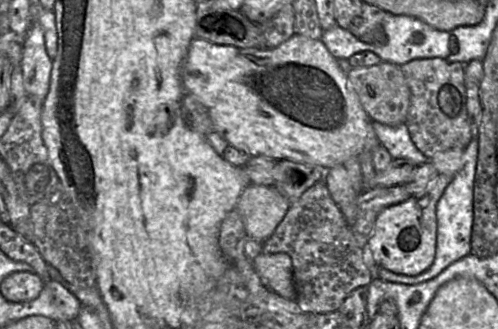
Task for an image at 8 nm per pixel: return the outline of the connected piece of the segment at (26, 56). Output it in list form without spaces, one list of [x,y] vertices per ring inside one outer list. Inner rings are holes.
[[[38,23],[29,28],[23,41],[21,62],[27,95],[44,100],[49,90],[52,62],[45,49],[44,32]]]

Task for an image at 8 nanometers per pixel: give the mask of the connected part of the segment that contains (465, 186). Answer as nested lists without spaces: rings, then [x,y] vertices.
[[[473,137],[464,149],[464,165],[462,169],[453,177],[436,205],[437,240],[435,258],[431,266],[426,271],[415,276],[397,274],[379,267],[376,269],[379,279],[391,283],[419,284],[436,277],[450,264],[470,254],[473,224],[473,186],[477,157],[478,138]]]

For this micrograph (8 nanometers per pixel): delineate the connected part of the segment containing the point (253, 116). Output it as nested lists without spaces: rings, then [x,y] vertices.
[[[294,33],[277,47],[258,49],[217,45],[194,37],[183,65],[182,82],[186,94],[196,97],[207,108],[214,132],[225,139],[229,145],[245,152],[249,160],[251,158],[264,157],[276,161],[290,160],[330,169],[351,157],[359,157],[363,150],[366,148],[374,149],[380,143],[372,127],[373,121],[364,111],[357,94],[349,83],[347,72],[342,70],[338,59],[329,52],[321,39],[311,39]]]

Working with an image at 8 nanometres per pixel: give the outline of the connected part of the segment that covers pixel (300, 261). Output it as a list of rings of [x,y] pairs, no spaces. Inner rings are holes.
[[[324,181],[314,184],[291,204],[273,234],[262,243],[262,250],[290,256],[296,301],[308,313],[336,312],[351,292],[367,286],[373,279],[365,263],[365,250],[354,240],[354,234]]]

